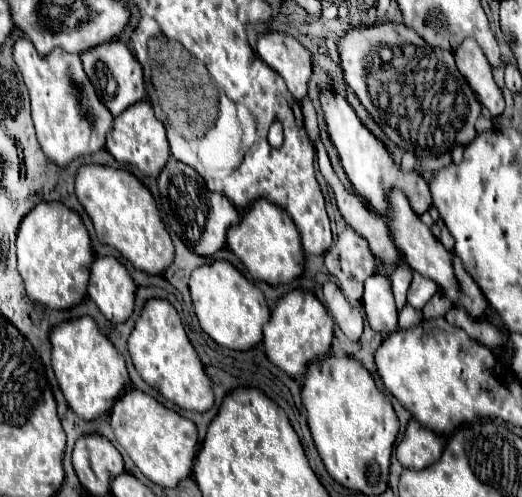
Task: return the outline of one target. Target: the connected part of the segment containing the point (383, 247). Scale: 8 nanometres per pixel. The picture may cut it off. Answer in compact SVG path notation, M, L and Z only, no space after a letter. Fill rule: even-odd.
M317 139L317 141L313 141L313 145L317 151L319 171L325 177L325 181L331 185L335 199L337 199L337 207L339 207L343 219L347 221L347 225L353 227L355 231L361 231L361 235L365 235L365 239L369 239L369 247L373 247L373 253L379 259L383 259L389 265L397 265L401 259L397 259L393 245L389 245L389 233L385 231L383 219L377 213L369 211L367 205L361 201L361 197L345 191L345 187L341 185L339 177L335 175L331 163L329 163L323 143Z

